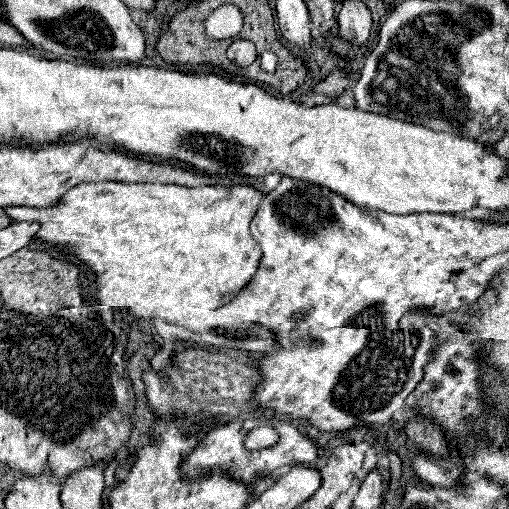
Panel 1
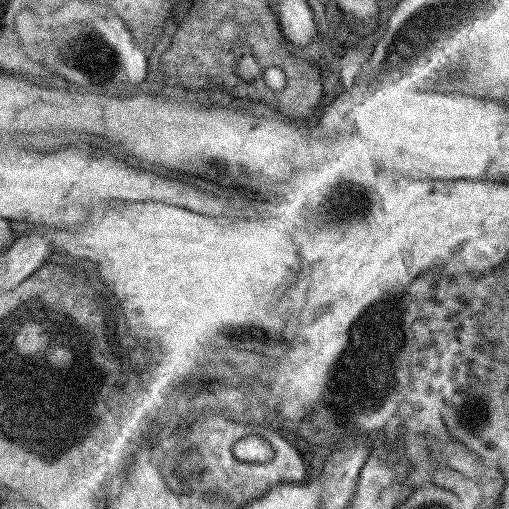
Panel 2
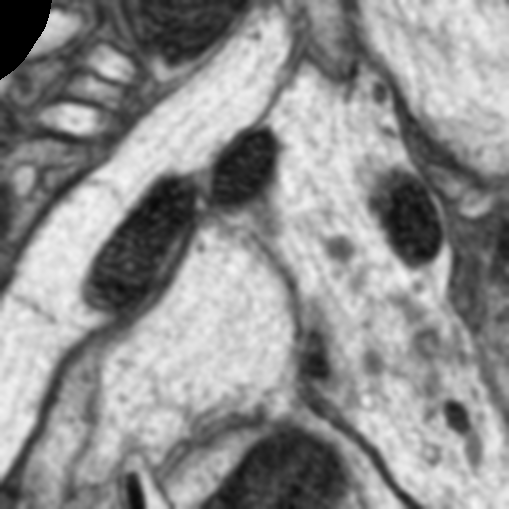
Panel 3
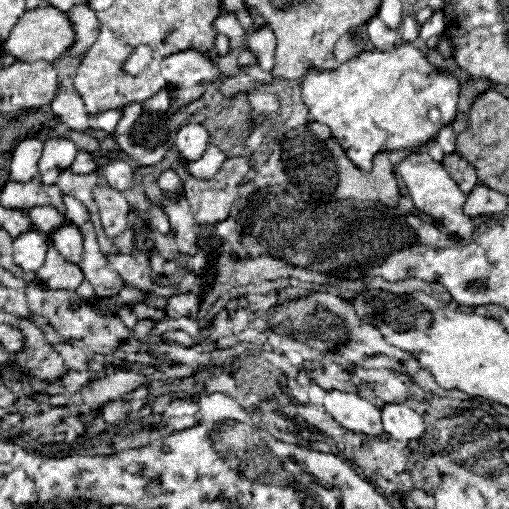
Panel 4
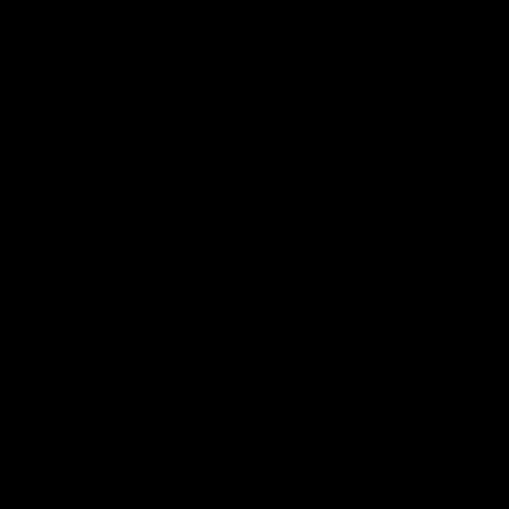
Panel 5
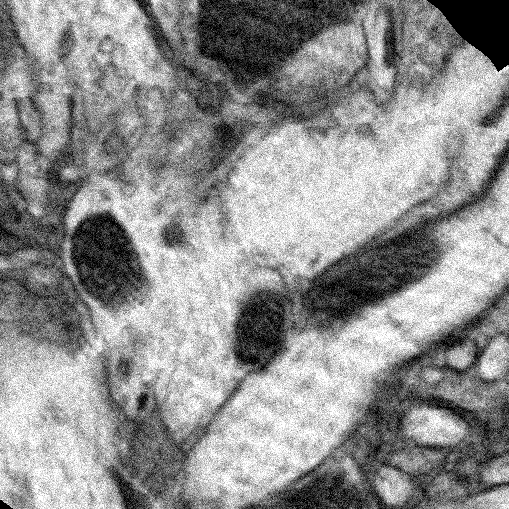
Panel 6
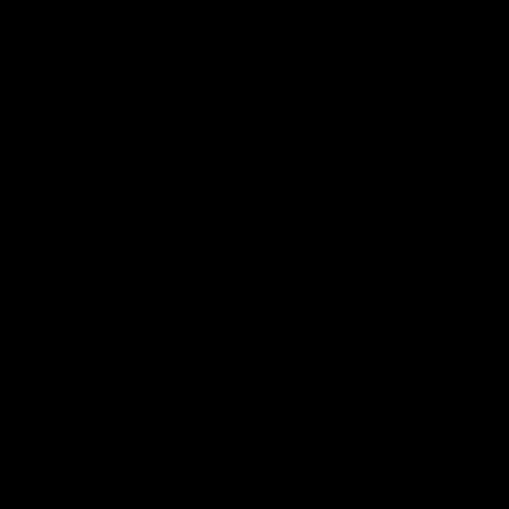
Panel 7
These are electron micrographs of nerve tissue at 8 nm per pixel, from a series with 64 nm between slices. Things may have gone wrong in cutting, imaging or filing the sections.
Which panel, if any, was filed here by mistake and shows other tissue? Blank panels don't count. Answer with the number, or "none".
4

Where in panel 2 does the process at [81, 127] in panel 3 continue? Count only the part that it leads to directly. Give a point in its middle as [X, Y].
[298, 23]

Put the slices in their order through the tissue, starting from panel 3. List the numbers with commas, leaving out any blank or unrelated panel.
3, 6, 1, 2

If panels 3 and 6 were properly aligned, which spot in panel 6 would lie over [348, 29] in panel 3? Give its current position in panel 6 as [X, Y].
[135, 443]

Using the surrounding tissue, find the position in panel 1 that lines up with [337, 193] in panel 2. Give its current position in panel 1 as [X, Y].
[298, 186]

